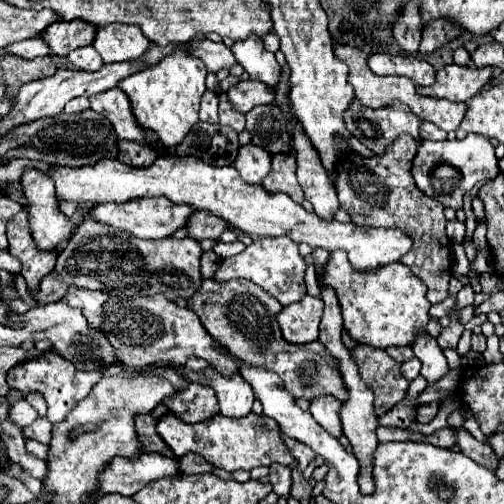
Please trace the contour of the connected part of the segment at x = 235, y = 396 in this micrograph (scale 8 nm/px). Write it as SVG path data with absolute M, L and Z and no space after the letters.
M212 365L200 373L188 371L186 367L176 367L176 369L182 371L188 377L188 381L192 381L192 383L210 385L216 391L222 415L244 417L252 411L252 403L254 403L252 387L240 375L224 379Z

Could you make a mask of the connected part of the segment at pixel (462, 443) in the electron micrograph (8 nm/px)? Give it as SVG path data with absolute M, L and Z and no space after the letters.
M454 427L452 431L456 433L456 443L458 443L460 451L462 451L466 457L470 457L472 461L476 461L478 465L482 465L482 467L486 467L486 469L492 469L492 471L498 469L498 461L500 461L500 459L498 459L496 453L490 449L490 445L476 441L464 427Z

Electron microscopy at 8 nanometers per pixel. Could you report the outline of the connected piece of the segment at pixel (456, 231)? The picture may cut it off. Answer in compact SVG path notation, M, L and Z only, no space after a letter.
M448 221L446 233L448 233L448 239L450 239L452 243L462 243L462 239L464 239L464 223Z

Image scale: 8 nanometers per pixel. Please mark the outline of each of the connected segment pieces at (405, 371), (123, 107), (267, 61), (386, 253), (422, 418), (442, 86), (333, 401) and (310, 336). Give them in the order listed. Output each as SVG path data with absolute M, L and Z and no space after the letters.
M416 357L402 363L402 375L404 375L408 381L416 379L416 377L420 375L420 369L422 369L422 365L420 365L420 361L418 361Z
M118 87L104 91L104 93L98 93L98 95L92 95L90 107L94 111L102 113L112 123L112 127L116 129L120 139L140 141L140 143L148 145L148 141L144 141L144 137L148 137L146 133L150 129L140 129L136 125L136 117L132 117L132 105L128 105L126 93L120 91Z
M248 37L244 41L236 41L232 47L232 53L236 55L238 63L246 69L250 79L262 81L270 89L278 87L282 69L278 65L274 53L264 49L260 37Z
M164 155L158 157L150 167L144 169L134 169L124 165L118 159L106 159L100 161L96 165L88 165L88 167L56 167L54 171L48 173L54 183L56 183L56 195L60 199L70 199L76 203L106 203L106 201L114 201L114 203L124 203L128 199L136 199L136 197L168 197L174 203L186 203L192 205L198 211L210 211L216 217L222 217L224 221L228 221L228 225L232 229L238 229L242 233L248 235L256 235L256 237L280 237L286 235L296 243L308 243L310 247L324 247L328 251L336 251L336 249L344 249L348 253L348 259L352 263L352 267L356 271L366 271L366 269L378 269L380 265L390 265L390 263L398 263L406 253L412 251L412 237L408 237L404 231L400 229L376 229L376 227L358 227L354 223L340 223L336 219L332 221L322 221L318 219L316 213L308 213L302 205L294 203L288 195L284 193L276 193L270 195L262 185L248 185L240 179L240 175L236 173L236 169L232 167L214 167L202 161L196 161L196 157L178 157L178 155Z
M424 403L418 407L418 421L420 423L430 423L434 419L434 415L438 413L438 403Z
M450 63L436 73L434 85L418 87L418 93L436 99L448 99L448 101L468 101L494 77L494 73L496 69L492 67L478 69L478 67L462 67Z
M332 395L328 397L318 397L310 403L310 413L312 417L332 435L340 437L342 435L342 425L340 425L340 401Z
M304 295L296 305L284 307L276 317L282 329L282 335L288 343L310 343L318 339L318 325L322 317L324 301L320 297Z

